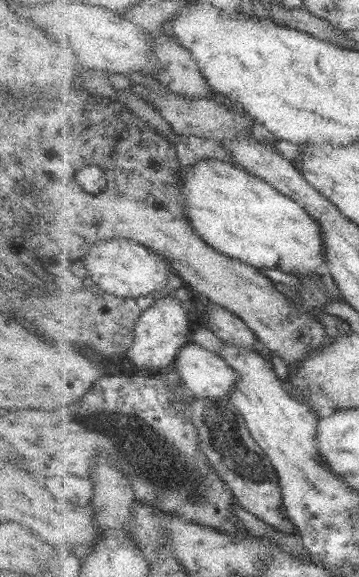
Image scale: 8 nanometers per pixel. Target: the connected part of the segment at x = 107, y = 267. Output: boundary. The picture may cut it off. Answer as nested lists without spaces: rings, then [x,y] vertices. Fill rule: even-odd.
[[[110,238],[99,241],[91,253],[77,264],[74,274],[85,277],[86,281],[101,285],[106,292],[122,298],[150,296],[153,292],[165,289],[169,283],[169,273],[173,270],[170,262],[155,250],[138,241],[127,238]],[[85,261],[85,263],[83,263]],[[89,277],[89,279],[87,279]]]

